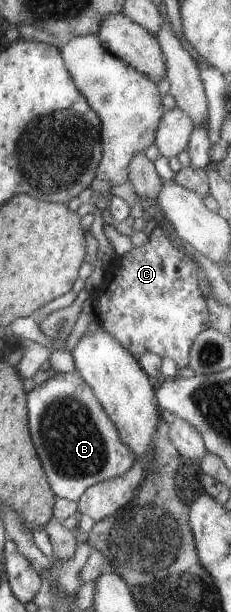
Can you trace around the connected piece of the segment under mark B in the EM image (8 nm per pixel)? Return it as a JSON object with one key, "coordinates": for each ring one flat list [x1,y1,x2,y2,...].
{"coordinates":[[77,372,55,373,27,394,27,424,56,497,77,502,90,486,125,474,137,456,119,440,93,389]]}

